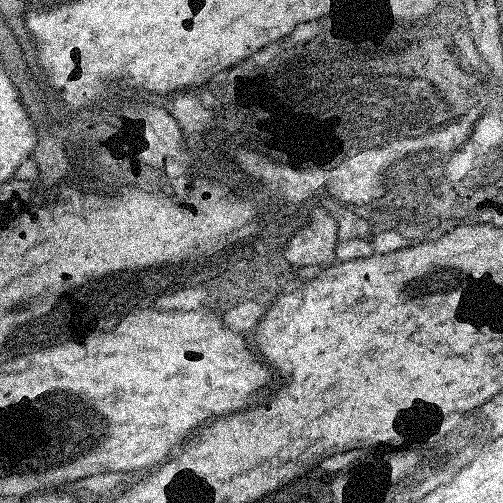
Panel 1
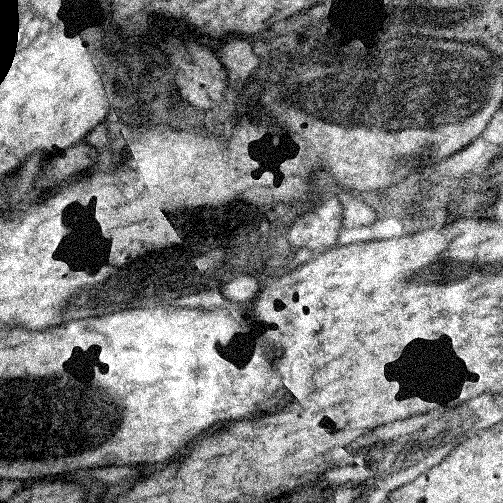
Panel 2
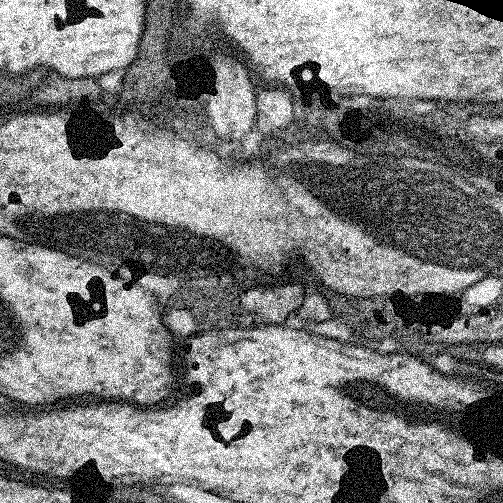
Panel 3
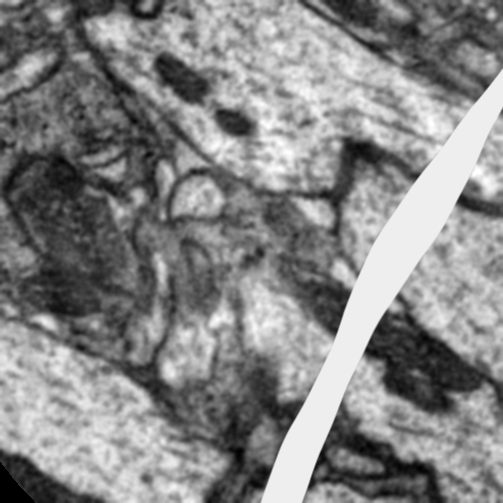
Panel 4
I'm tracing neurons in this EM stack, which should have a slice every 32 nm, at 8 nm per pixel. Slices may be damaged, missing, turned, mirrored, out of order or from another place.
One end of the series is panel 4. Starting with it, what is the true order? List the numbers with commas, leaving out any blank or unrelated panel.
4, 1, 2, 3

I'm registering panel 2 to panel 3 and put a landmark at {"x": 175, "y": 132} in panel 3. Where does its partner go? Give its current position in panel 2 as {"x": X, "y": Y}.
{"x": 157, "y": 119}

